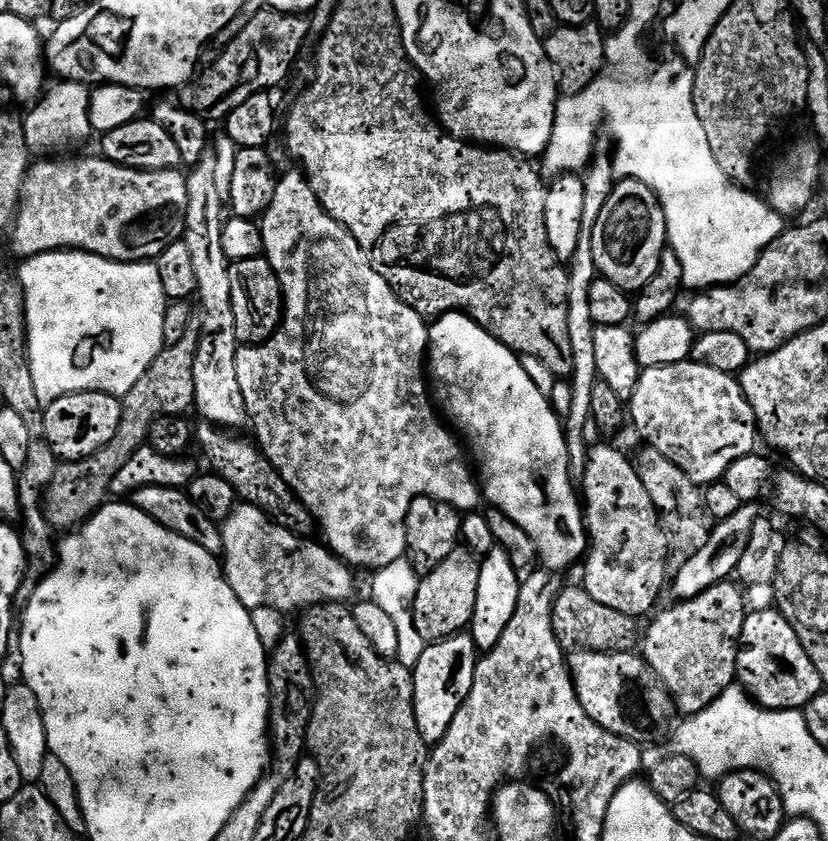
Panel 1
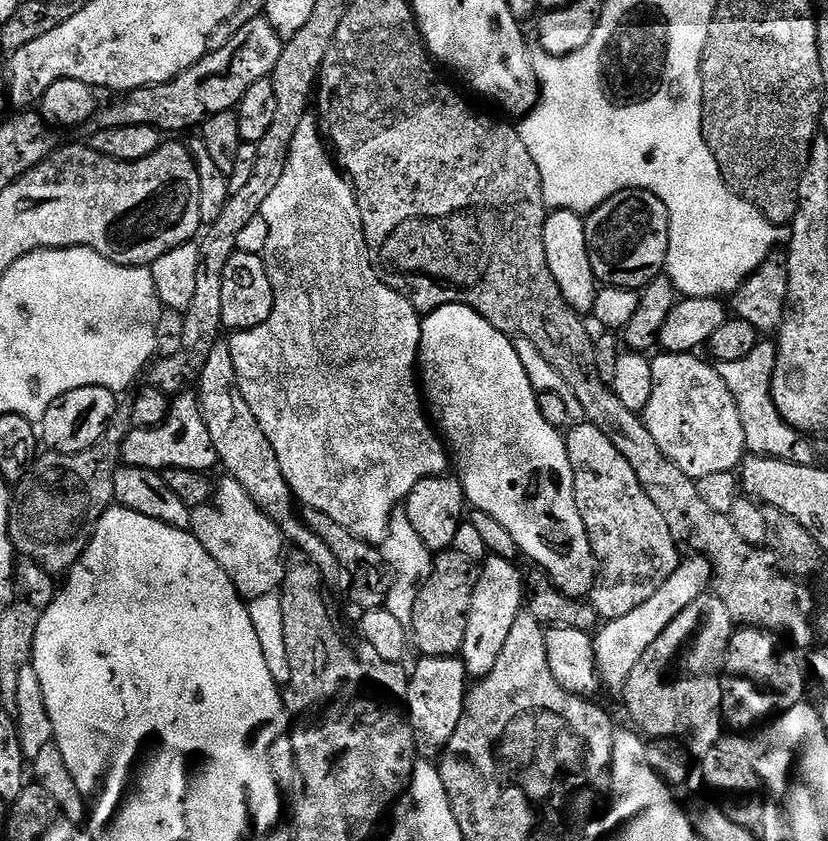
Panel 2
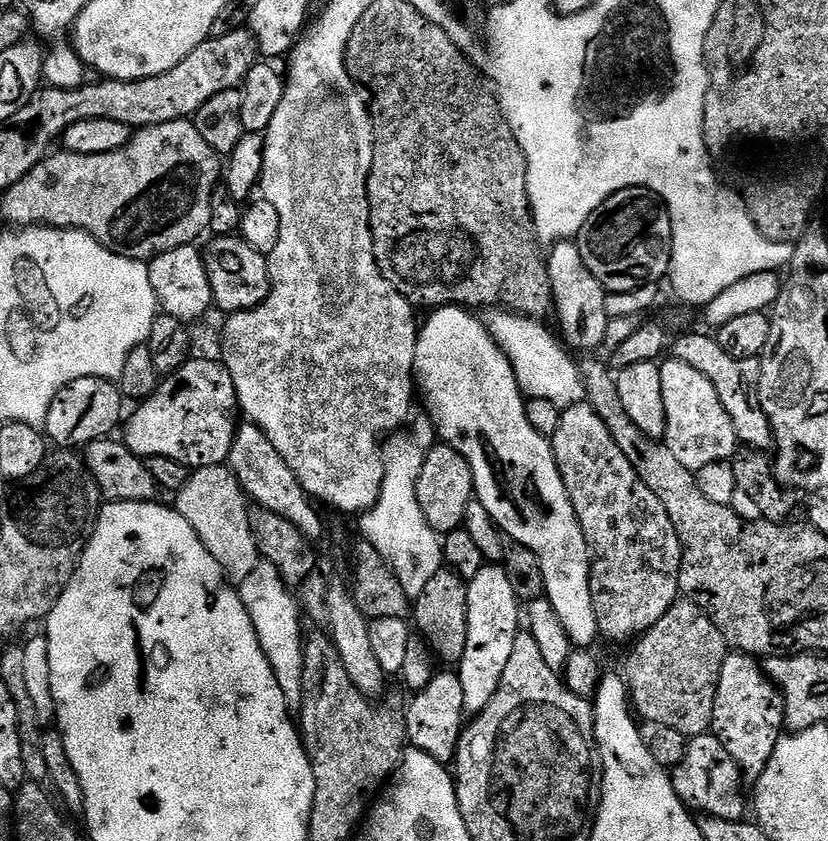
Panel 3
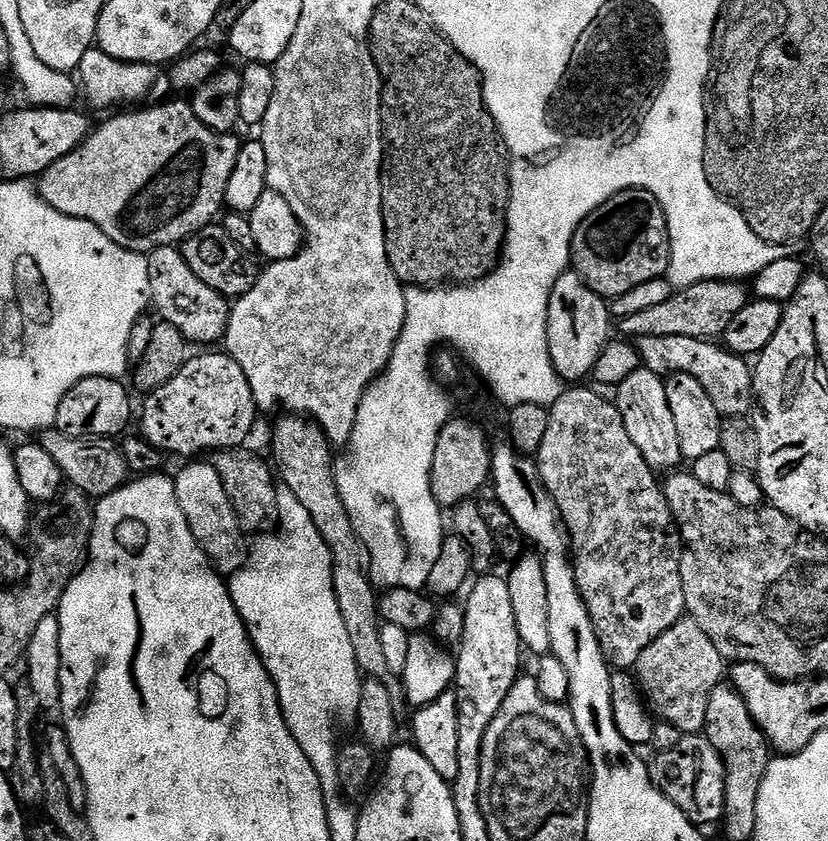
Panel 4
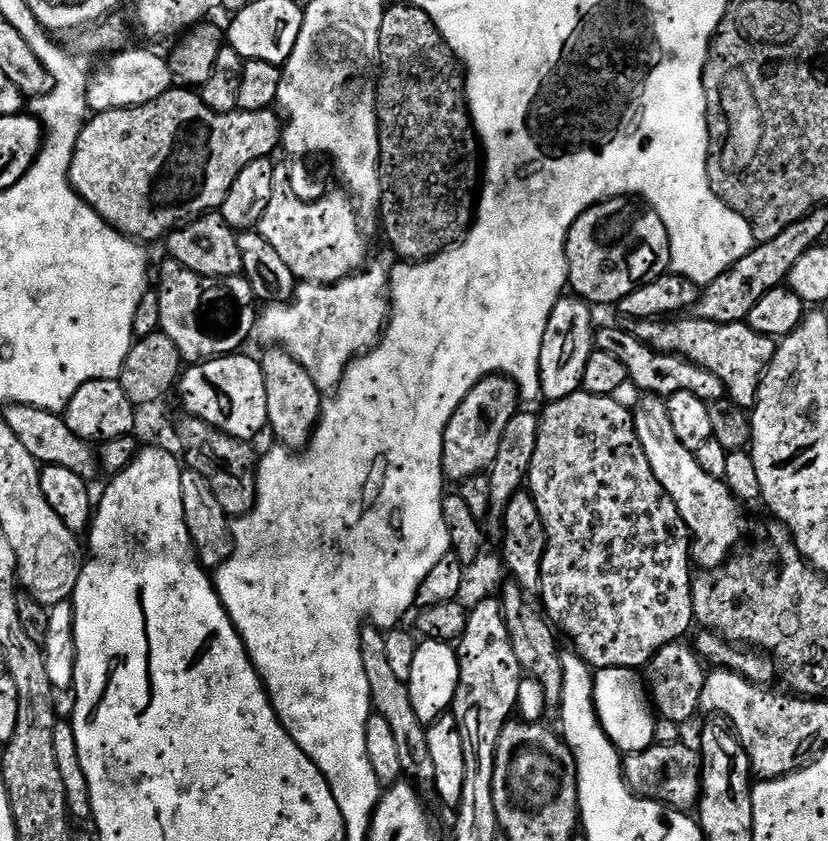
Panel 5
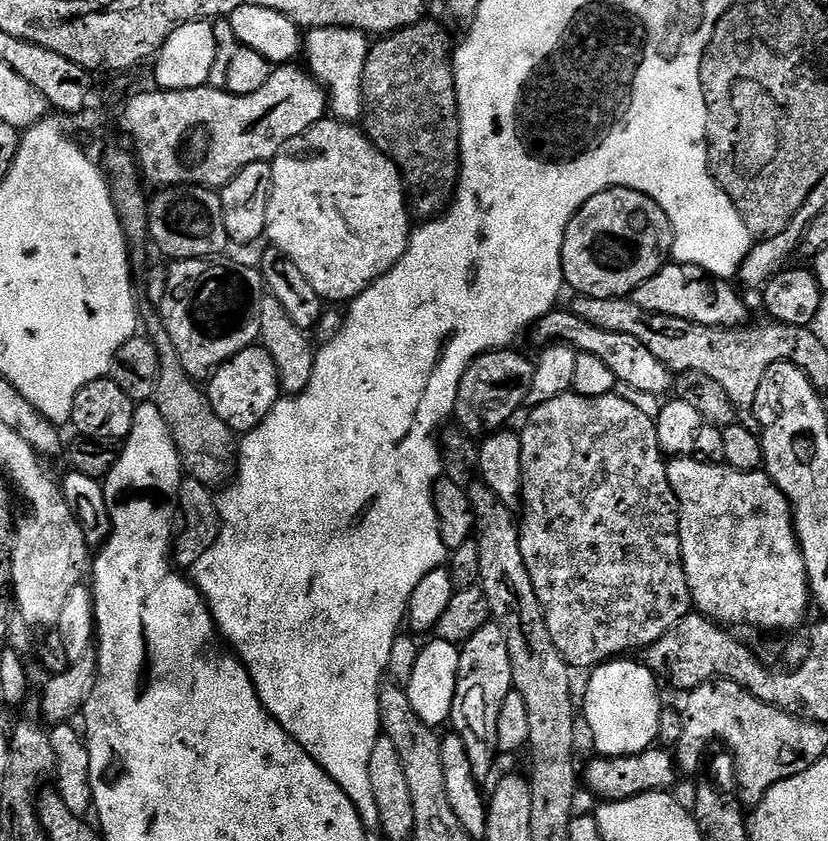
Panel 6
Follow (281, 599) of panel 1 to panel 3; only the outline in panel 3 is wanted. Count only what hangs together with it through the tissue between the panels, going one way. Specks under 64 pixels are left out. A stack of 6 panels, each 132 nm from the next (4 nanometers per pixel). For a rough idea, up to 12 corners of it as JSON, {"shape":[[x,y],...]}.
{"shape":[[224,464],[197,468],[175,496],[225,577],[262,557],[250,501]]}

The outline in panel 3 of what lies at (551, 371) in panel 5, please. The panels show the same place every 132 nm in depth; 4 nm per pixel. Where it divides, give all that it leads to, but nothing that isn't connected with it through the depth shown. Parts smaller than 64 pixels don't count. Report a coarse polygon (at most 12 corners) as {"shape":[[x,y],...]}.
{"shape":[[572,240],[546,256],[554,317],[569,349],[603,345],[608,293]]}

